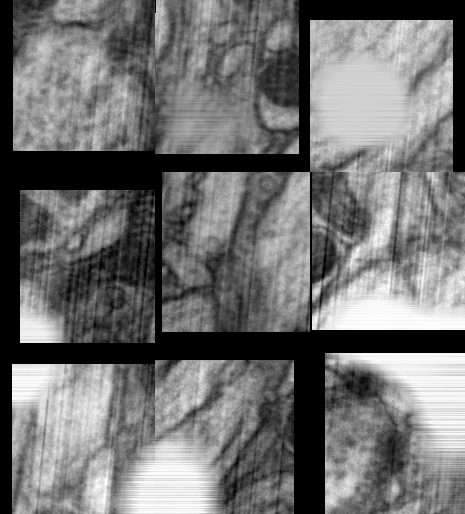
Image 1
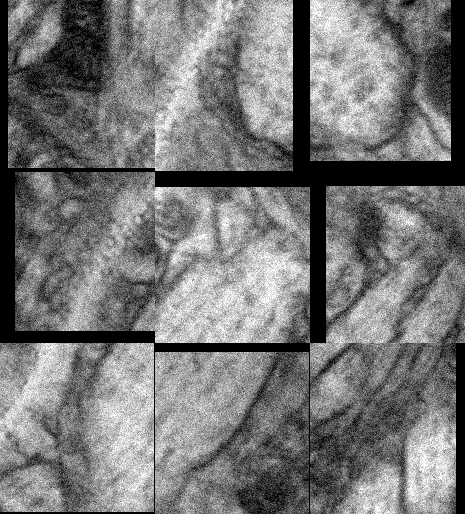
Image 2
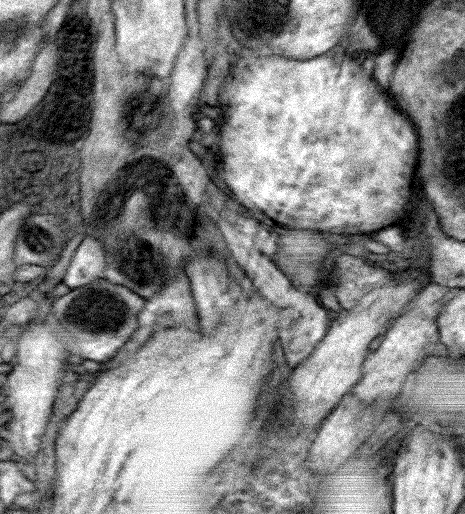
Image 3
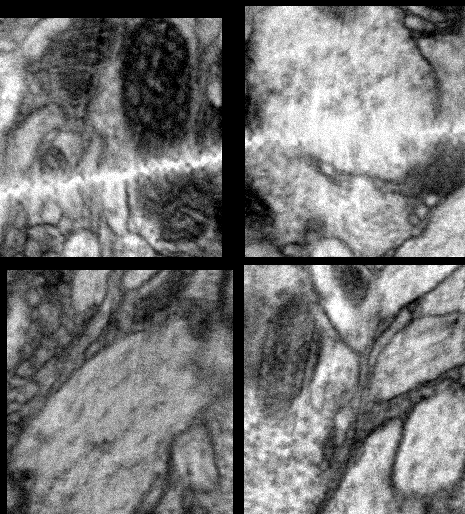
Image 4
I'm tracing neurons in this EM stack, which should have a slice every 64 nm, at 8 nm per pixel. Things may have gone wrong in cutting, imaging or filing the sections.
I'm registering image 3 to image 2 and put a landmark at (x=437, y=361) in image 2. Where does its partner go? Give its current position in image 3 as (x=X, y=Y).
(x=423, y=416)

